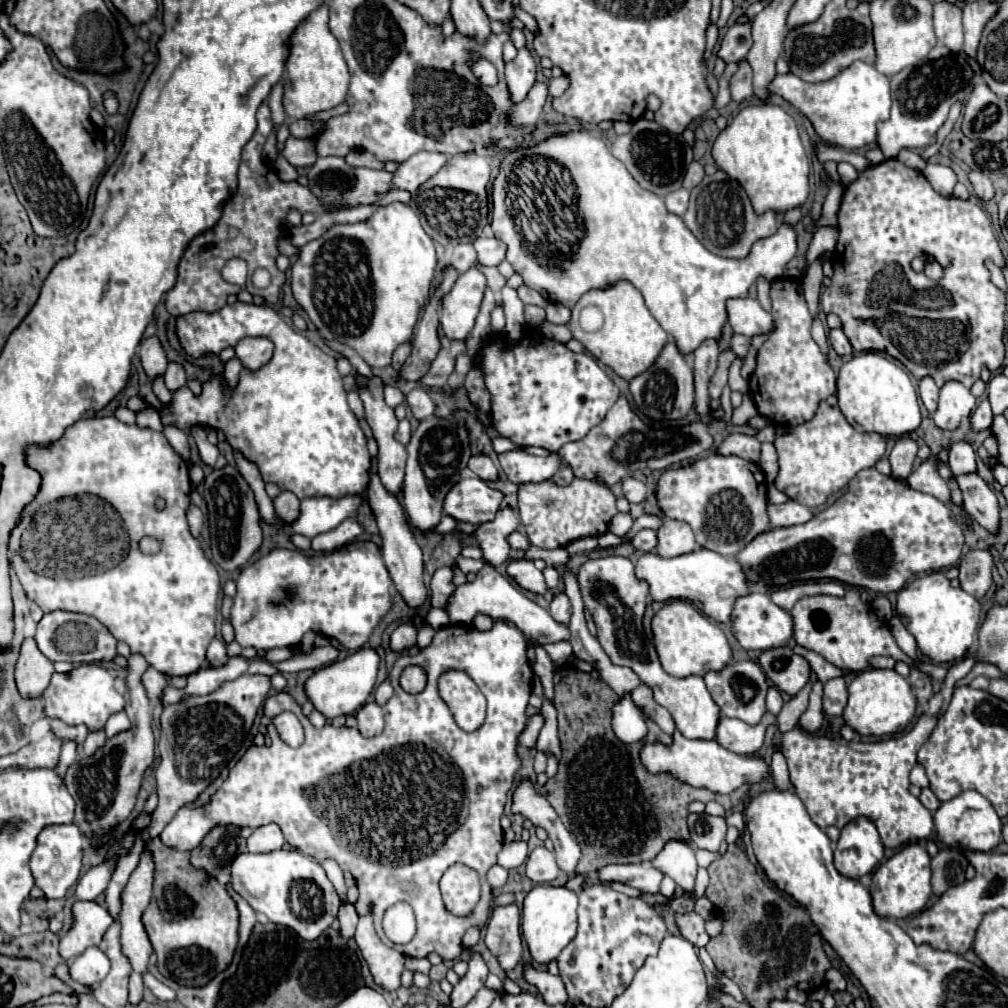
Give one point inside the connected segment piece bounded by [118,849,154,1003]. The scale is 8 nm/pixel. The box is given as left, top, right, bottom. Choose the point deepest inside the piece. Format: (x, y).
(133, 937)

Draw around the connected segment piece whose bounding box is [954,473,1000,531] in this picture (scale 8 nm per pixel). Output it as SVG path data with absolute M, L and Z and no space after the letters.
M966 473L966 475L954 475L956 483L962 491L962 501L964 509L988 531L996 531L1000 517L998 517L998 499L994 491L978 477L976 473Z

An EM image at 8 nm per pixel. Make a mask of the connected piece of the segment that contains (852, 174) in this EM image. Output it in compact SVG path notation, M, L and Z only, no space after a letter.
M838 163L838 173L840 173L840 181L844 185L852 183L856 179L856 175L858 175L858 171L850 163Z

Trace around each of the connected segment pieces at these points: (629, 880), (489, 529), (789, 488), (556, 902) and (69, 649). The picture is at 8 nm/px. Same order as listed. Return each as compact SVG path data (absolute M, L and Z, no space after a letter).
M644 861L644 863L628 863L628 865L606 865L604 869L598 871L598 877L604 883L620 881L636 889L656 893L658 885L664 879L664 873L660 873L660 869L656 869L650 861Z
M512 509L498 511L496 519L490 523L482 523L476 531L476 539L480 543L480 549L484 553L484 559L490 565L502 565L510 559L510 545L506 537L516 531L518 515Z
M822 401L812 421L790 427L788 433L778 435L774 447L780 463L780 471L774 481L776 489L814 509L824 505L830 495L842 491L858 471L874 467L886 451L886 439L880 433L856 431L844 419L838 407L830 407L826 401Z
M536 885L524 899L522 907L522 937L528 943L530 955L538 963L554 961L560 951L576 937L576 907L578 893L560 885Z
M52 611L42 617L36 631L38 649L50 661L68 661L68 663L96 663L96 661L112 661L116 655L116 639L114 635L94 617L66 611Z

